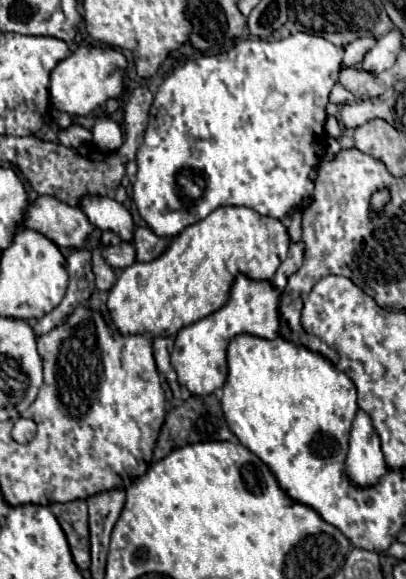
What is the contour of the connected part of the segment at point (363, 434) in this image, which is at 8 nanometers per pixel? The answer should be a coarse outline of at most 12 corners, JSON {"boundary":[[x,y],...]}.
{"boundary":[[366,411],[350,433],[346,475],[358,487],[374,485],[388,465]]}

